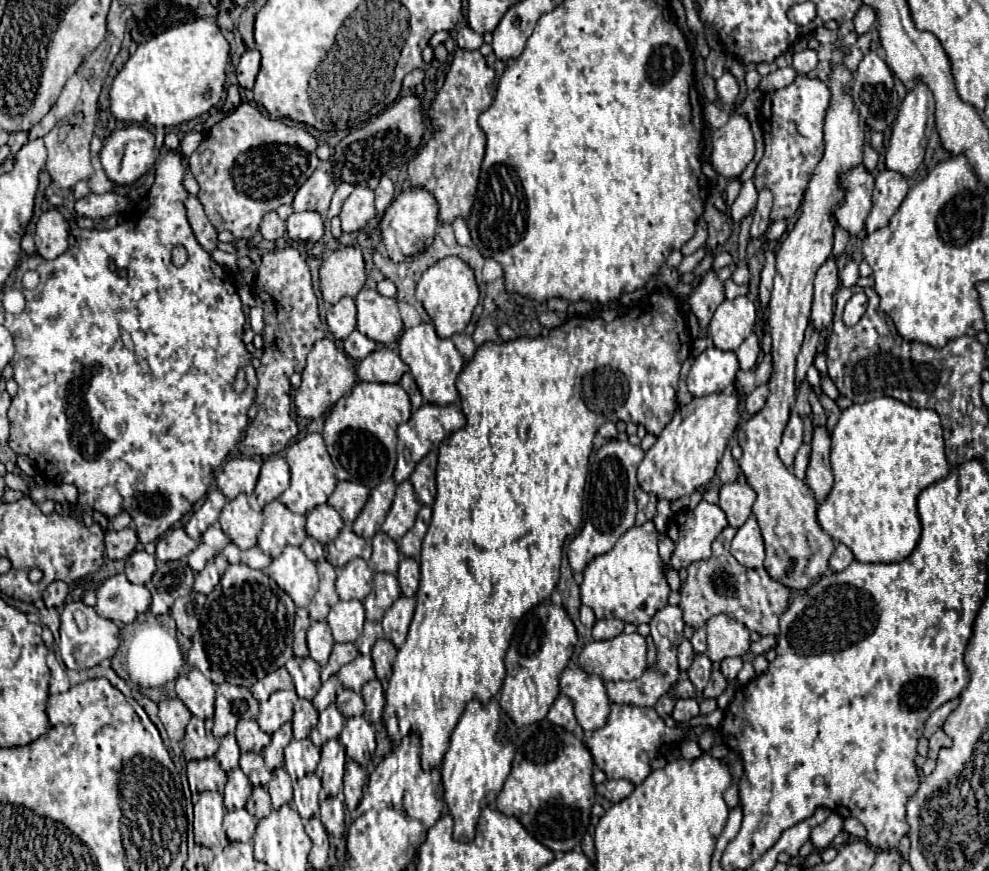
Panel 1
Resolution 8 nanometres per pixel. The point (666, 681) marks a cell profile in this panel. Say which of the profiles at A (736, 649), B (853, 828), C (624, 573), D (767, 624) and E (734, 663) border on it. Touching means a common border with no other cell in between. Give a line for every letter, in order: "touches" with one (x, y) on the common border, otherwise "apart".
A: apart
B: apart
C: touches (656, 612)
D: touches (682, 613)
E: apart

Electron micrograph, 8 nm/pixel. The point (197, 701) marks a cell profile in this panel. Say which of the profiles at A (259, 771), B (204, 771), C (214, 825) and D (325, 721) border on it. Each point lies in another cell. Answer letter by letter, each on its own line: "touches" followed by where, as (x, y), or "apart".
A: apart
B: apart
C: apart
D: apart

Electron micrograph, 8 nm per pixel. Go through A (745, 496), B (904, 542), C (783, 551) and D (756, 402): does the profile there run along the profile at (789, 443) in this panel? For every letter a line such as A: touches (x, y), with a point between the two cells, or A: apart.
A: apart
B: apart
C: touches (780, 443)
D: apart

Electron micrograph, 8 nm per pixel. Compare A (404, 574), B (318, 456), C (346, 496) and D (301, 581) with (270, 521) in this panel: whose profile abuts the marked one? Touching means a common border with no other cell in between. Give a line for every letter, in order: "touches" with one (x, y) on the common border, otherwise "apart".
A: apart
B: touches (290, 509)
C: apart
D: touches (285, 548)

